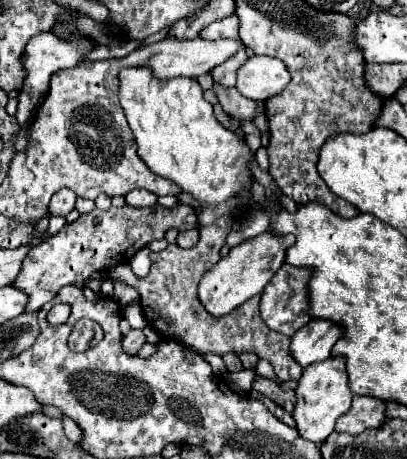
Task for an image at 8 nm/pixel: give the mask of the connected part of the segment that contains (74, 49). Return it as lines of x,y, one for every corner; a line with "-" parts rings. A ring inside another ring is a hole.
39,33
35,35
27,45
25,45
25,53
23,53
23,69
25,69
25,79
23,85
19,89
19,97
17,97
17,121
21,125
21,129
25,129
29,125
35,110
39,107
41,99
47,93
47,85
49,79
55,71
59,69
67,69
67,67
75,67
85,53
89,53
93,49
91,41
85,37
73,37
73,41
61,41
59,37
53,37
53,33

